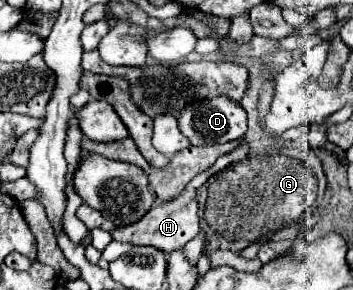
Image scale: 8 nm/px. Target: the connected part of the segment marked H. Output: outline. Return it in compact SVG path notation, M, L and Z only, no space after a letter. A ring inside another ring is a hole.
M243 144L239 148L235 148L233 152L221 156L211 168L207 168L205 172L197 174L183 190L183 194L179 194L173 202L165 202L165 204L157 204L151 208L149 214L145 214L141 218L141 222L137 224L129 224L125 228L115 228L111 232L113 240L119 240L119 242L129 242L129 244L135 244L135 246L155 246L155 248L161 248L163 252L173 252L177 248L183 248L191 238L195 238L199 234L199 216L197 216L197 202L195 202L195 190L205 184L213 174L221 172L223 168L227 168L229 164L233 162L241 162L245 160L249 154L249 144Z

